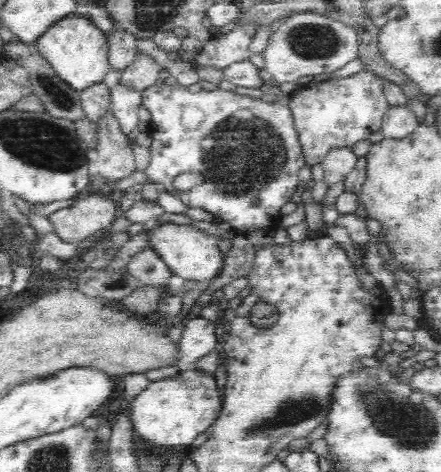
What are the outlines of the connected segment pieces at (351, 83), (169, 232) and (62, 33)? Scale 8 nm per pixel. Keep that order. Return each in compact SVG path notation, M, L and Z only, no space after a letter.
M368 69L341 79L320 82L310 79L300 83L300 88L292 94L288 107L306 164L314 167L333 148L351 147L356 142L367 139L370 134L378 132L390 106L386 101L386 87L385 78Z
M164 223L158 225L147 225L150 239L149 244L154 254L166 264L173 275L179 276L184 280L190 280L193 284L198 282L210 282L222 272L224 266L224 254L218 248L218 238L201 232L199 228L192 225L178 225L173 223Z
M77 12L50 28L34 45L72 91L82 92L97 86L110 69L107 36Z

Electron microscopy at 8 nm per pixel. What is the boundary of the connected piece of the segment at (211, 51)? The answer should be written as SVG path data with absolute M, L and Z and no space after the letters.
M238 24L232 32L218 34L218 38L203 46L194 63L224 70L229 64L248 59L249 44L258 28L258 24Z

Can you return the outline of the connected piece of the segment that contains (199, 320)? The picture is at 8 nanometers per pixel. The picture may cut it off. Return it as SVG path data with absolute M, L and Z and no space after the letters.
M201 316L190 319L183 327L180 342L181 354L174 366L194 364L203 356L206 357L208 353L214 351L218 343L216 330L215 321L208 321Z

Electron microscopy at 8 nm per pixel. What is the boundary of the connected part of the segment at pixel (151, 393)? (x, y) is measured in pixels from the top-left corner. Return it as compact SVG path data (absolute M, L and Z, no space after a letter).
M198 369L148 381L146 388L130 401L134 437L150 447L156 447L156 450L191 450L197 436L208 432L218 418L222 398L215 375Z

